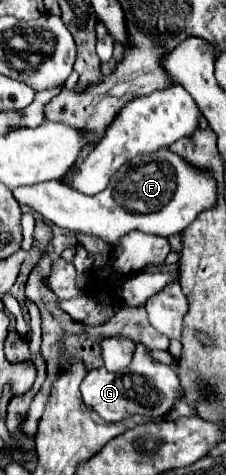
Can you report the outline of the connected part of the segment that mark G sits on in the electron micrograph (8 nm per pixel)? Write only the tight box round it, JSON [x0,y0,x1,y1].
[81,346,185,422]

